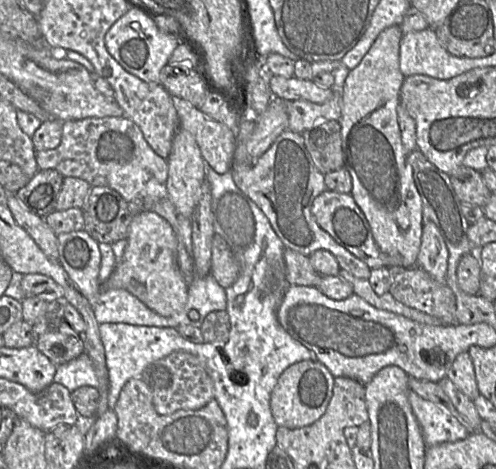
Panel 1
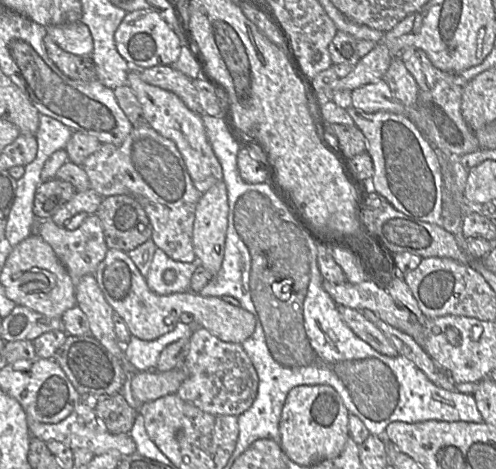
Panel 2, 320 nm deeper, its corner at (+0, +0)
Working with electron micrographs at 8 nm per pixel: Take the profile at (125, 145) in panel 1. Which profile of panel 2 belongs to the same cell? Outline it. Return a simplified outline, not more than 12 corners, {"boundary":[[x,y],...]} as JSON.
{"boundary":[[134,127],[81,167],[89,190],[139,202],[151,239],[196,261],[202,194],[172,140]]}

